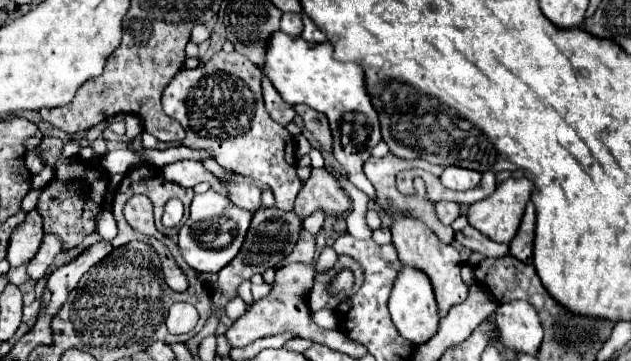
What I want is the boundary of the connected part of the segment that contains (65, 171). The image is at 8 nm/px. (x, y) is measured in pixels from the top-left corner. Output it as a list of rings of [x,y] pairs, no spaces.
[[[42,137],[40,145],[46,151],[42,161],[46,161],[46,165],[54,169],[54,177],[38,197],[38,213],[42,213],[44,217],[44,233],[56,235],[62,243],[62,251],[70,251],[78,247],[84,237],[96,233],[96,217],[104,209],[104,195],[108,191],[110,177],[94,163],[88,163],[80,157],[64,157],[64,143],[58,137]]]

